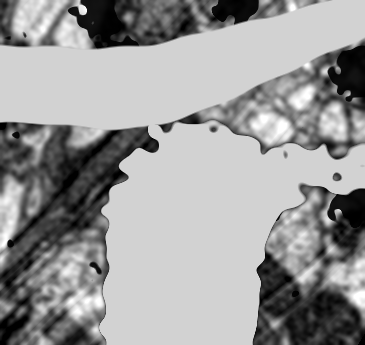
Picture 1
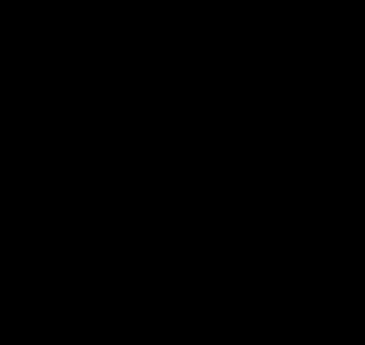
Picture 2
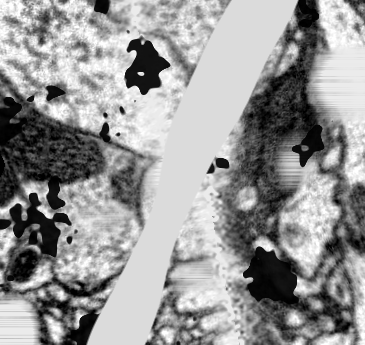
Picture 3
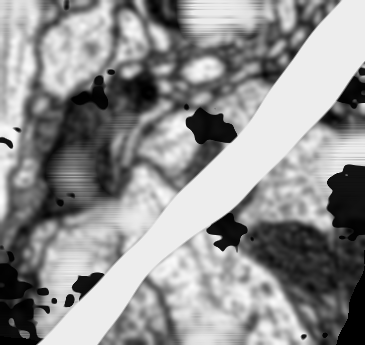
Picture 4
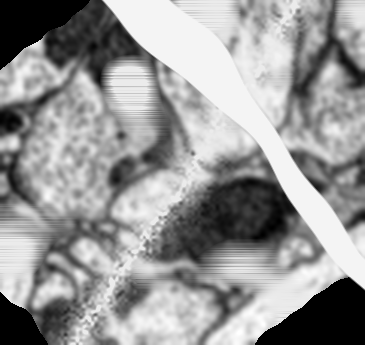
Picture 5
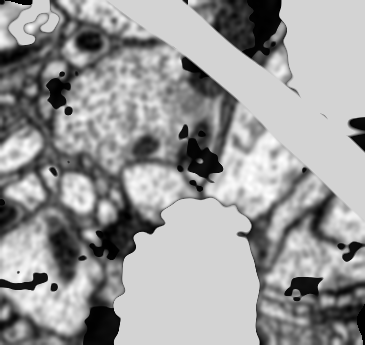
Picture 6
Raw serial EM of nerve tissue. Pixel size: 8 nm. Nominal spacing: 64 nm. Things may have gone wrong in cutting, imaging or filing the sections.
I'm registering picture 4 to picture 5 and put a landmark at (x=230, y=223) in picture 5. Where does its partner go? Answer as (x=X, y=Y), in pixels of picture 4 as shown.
(x=93, y=143)

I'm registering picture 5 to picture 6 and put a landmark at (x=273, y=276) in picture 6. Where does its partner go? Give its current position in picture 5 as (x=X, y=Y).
(x=333, y=157)

